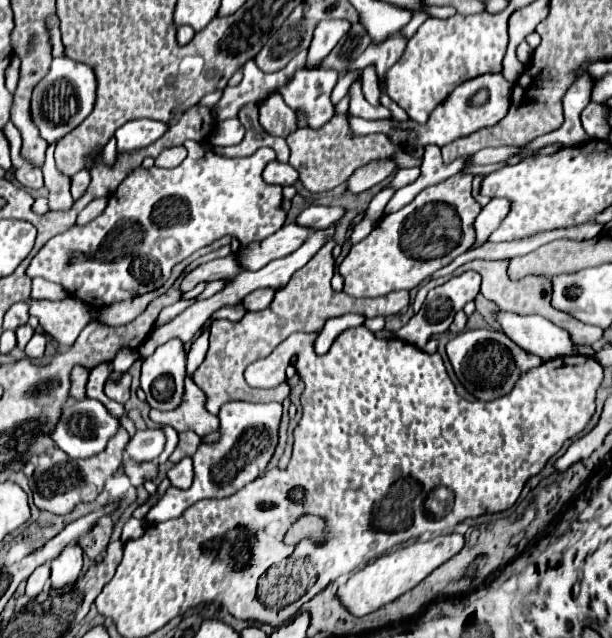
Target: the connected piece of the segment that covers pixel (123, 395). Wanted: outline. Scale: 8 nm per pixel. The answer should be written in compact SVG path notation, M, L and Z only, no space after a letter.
M123 374L123 378L117 384L109 382L109 396L115 402L125 404L127 398L129 398L129 390L131 390L131 376L129 374Z

